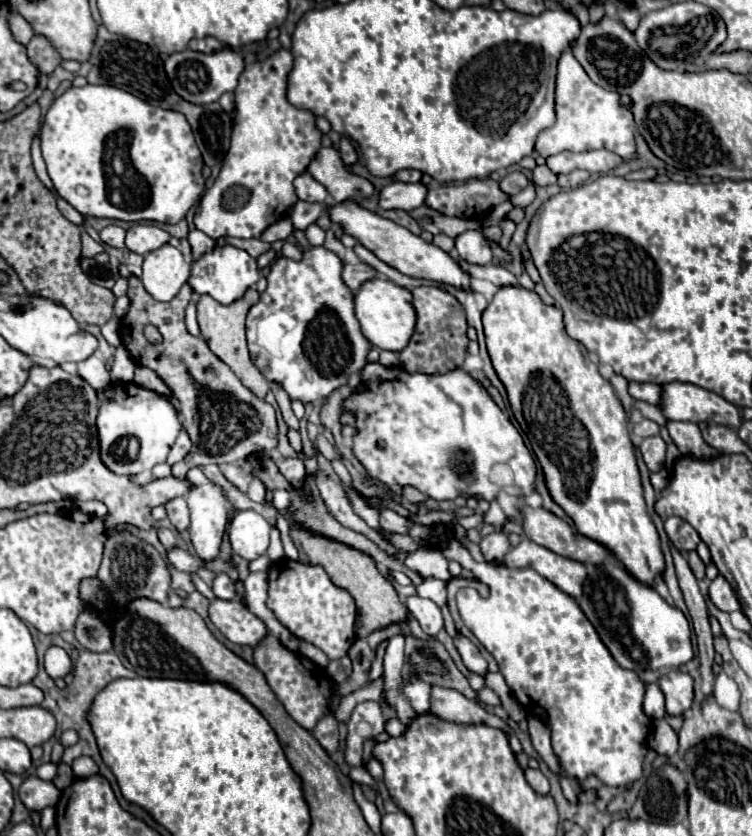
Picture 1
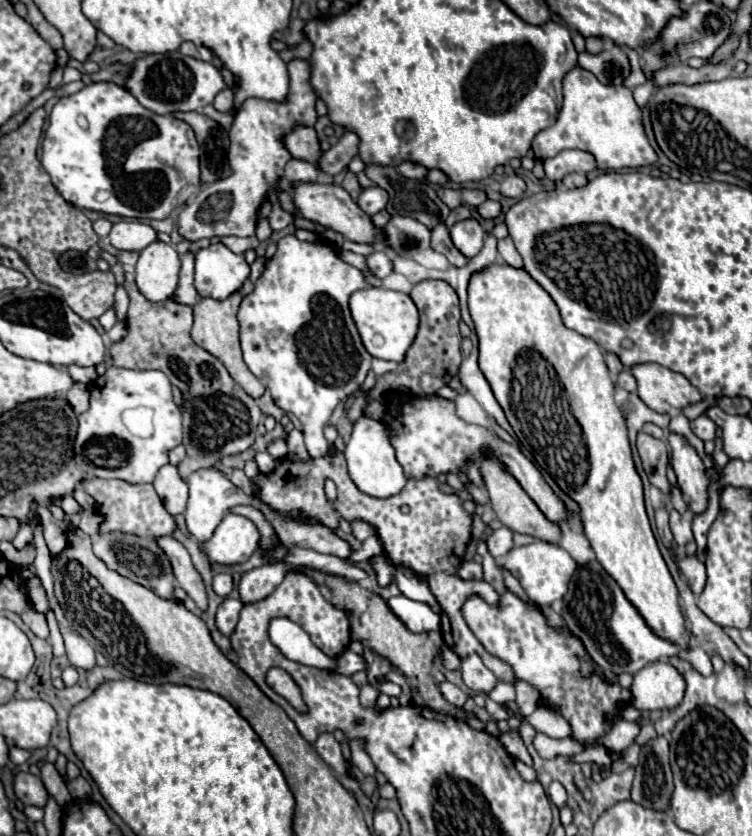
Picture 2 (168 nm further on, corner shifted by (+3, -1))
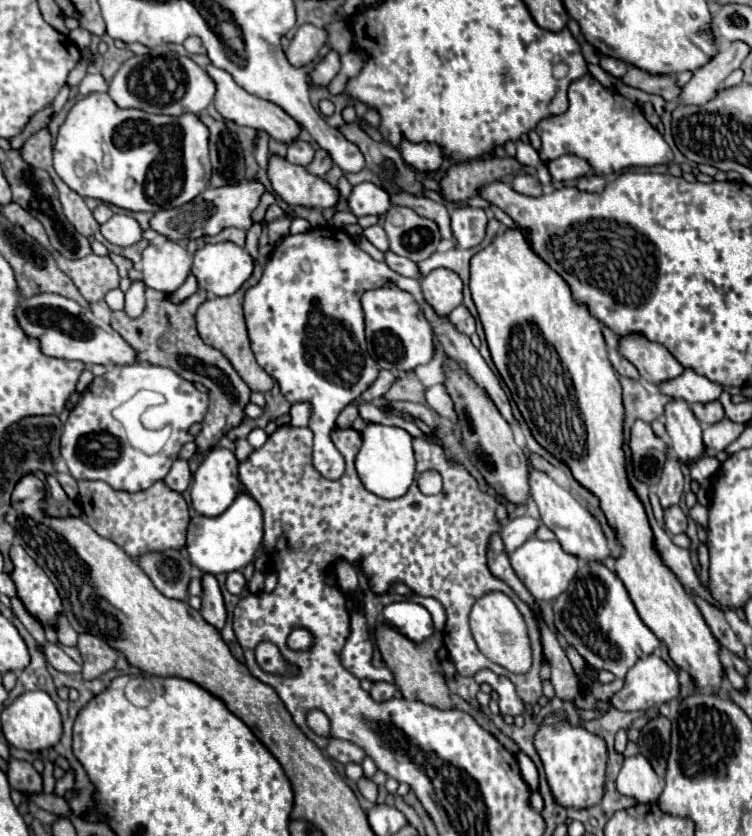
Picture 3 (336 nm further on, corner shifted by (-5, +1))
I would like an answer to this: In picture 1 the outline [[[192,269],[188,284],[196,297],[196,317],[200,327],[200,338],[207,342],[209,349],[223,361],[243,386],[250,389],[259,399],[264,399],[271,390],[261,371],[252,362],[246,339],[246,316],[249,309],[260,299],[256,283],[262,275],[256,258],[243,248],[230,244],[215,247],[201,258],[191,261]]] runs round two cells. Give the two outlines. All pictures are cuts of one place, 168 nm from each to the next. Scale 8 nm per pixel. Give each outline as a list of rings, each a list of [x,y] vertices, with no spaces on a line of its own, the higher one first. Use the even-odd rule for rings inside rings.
[[[230,244],[215,247],[201,258],[191,261],[192,269],[188,284],[194,291],[195,296],[204,294],[211,295],[213,299],[223,305],[231,305],[237,299],[245,296],[245,292],[260,280],[262,275],[258,269],[256,258],[251,257],[243,248]]]
[[[256,286],[249,288],[245,292],[245,296],[241,299],[237,299],[231,305],[223,305],[216,299],[213,299],[211,295],[201,295],[196,297],[196,317],[200,327],[200,338],[207,342],[209,349],[223,361],[233,374],[239,378],[239,381],[243,383],[243,386],[250,389],[254,395],[257,395],[259,399],[264,399],[267,393],[271,390],[271,383],[267,382],[261,371],[257,369],[255,363],[252,362],[248,343],[246,339],[246,316],[249,309],[259,302],[260,293],[257,292]]]

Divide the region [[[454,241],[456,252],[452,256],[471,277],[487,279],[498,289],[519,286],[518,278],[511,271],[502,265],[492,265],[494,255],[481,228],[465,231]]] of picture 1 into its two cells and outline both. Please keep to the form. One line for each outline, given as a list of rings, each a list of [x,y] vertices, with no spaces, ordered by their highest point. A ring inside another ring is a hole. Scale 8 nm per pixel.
[[[482,229],[465,231],[455,241],[456,254],[460,260],[470,265],[487,265],[492,263],[494,255],[489,247],[488,239]]]
[[[454,253],[452,256],[461,264],[461,267],[475,279],[487,279],[491,281],[493,285],[496,285],[498,289],[501,287],[516,287],[519,286],[519,280],[511,271],[507,271],[502,265],[495,266],[492,263],[487,265],[470,265],[467,262],[460,260],[458,254]]]

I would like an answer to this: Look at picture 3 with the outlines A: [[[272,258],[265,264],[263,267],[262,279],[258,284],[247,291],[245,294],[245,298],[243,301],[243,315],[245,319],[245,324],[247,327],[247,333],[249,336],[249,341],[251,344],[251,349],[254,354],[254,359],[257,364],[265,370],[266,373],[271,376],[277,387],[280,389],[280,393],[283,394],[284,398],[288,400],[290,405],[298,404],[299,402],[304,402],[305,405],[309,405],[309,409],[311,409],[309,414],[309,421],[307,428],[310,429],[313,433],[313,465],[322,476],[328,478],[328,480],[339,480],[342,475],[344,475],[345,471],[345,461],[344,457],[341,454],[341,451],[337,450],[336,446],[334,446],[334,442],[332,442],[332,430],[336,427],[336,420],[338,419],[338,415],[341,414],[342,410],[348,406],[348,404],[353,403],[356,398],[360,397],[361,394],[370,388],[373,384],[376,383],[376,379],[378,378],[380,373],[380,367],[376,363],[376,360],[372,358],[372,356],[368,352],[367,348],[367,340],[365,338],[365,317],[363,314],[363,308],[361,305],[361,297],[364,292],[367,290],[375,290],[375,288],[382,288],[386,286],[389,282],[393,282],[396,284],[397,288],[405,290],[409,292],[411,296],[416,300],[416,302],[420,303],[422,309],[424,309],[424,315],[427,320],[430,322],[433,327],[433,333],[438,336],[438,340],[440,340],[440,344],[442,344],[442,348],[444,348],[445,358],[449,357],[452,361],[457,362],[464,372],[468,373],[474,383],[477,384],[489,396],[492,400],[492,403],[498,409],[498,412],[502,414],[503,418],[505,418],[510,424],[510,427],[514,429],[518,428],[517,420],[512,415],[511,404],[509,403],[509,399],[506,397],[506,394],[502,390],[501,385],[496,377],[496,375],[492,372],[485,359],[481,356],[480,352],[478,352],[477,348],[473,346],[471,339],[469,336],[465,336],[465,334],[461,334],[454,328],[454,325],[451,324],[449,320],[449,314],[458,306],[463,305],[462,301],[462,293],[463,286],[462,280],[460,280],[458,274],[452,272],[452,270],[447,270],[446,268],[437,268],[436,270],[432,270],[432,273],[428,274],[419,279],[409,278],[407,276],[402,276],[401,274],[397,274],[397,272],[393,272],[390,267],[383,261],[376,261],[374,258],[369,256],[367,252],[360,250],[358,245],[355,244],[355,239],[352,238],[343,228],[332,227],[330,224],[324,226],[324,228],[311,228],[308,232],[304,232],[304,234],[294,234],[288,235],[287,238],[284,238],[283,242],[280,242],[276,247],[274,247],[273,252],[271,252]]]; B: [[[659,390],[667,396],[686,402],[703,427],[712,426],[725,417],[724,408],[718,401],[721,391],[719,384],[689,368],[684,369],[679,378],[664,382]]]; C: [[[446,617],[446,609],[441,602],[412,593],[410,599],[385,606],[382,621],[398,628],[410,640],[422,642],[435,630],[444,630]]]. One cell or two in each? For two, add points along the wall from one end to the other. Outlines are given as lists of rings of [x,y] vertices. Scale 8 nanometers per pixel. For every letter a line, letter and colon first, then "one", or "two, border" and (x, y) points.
A: two, border (420, 280), (420, 291), (423, 299), (437, 315), (448, 317)
B: two, border (717, 401), (695, 402), (689, 405)
C: two, border (410, 599), (419, 603), (431, 615), (435, 629)

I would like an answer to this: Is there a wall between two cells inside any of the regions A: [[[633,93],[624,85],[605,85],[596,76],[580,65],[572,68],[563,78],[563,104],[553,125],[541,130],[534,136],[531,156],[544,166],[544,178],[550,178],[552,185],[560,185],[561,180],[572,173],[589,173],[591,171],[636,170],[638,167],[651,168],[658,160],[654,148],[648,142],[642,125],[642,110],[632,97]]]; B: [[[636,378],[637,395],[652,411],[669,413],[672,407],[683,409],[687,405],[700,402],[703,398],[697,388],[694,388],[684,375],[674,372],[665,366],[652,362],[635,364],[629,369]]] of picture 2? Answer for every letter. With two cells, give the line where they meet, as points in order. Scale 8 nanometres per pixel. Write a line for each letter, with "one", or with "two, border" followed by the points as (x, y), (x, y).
A: two, border (541, 162), (552, 157), (562, 149), (577, 148), (587, 151), (593, 157), (598, 170)
B: one

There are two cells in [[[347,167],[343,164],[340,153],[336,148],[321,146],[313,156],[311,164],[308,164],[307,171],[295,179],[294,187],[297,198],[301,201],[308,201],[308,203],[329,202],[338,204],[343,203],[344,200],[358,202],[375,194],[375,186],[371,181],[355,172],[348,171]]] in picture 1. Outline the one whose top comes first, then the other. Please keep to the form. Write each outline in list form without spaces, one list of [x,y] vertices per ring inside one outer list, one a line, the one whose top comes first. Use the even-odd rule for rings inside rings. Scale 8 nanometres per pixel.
[[[321,146],[306,172],[327,189],[331,204],[343,203],[344,200],[358,202],[375,194],[375,186],[371,181],[348,171],[347,167],[336,148]]]
[[[305,172],[303,175],[296,177],[294,182],[297,198],[308,203],[323,203],[329,202],[329,192],[321,183],[313,179],[312,175]]]

